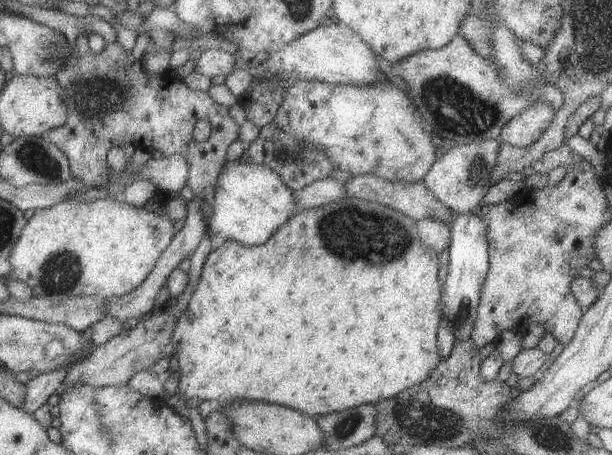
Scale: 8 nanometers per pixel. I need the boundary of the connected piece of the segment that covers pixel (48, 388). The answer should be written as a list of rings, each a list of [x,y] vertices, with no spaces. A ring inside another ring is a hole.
[[[71,365],[59,366],[57,369],[40,373],[33,379],[27,380],[24,383],[26,392],[21,409],[25,413],[32,414],[38,407],[45,404],[51,393],[61,389],[63,378],[70,367]]]

